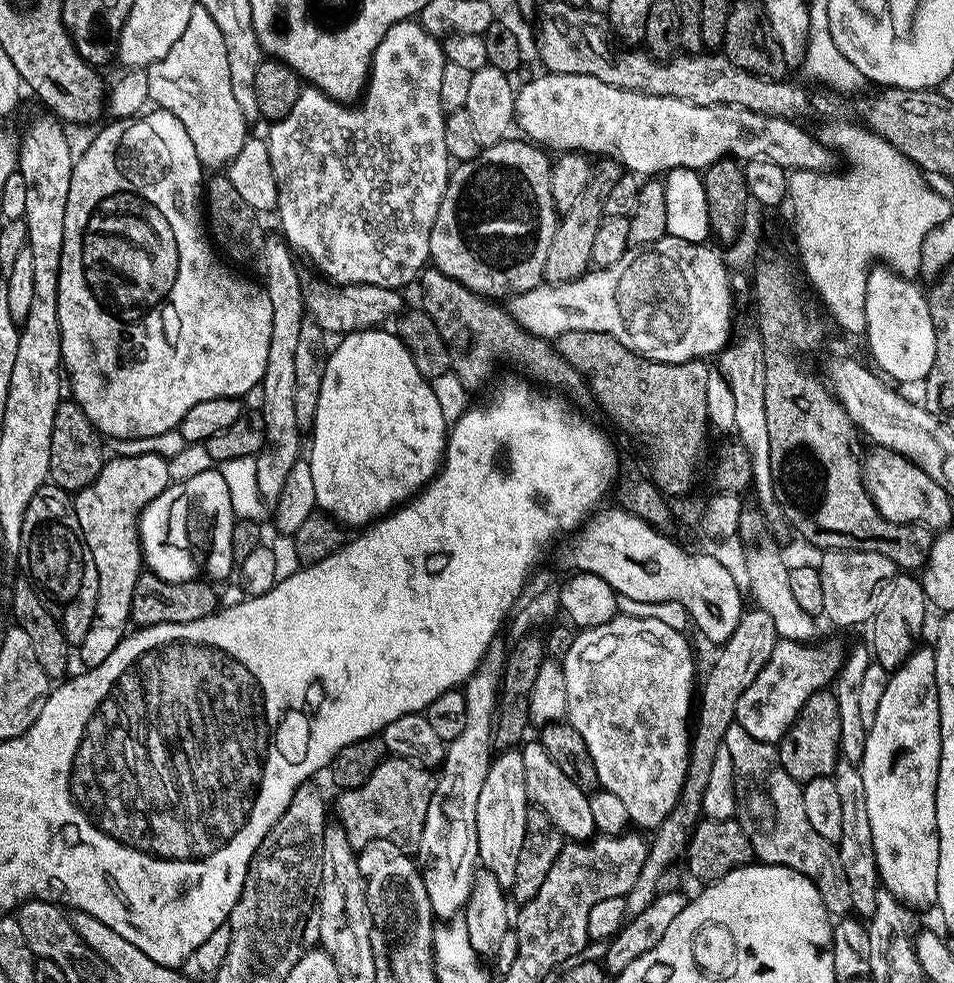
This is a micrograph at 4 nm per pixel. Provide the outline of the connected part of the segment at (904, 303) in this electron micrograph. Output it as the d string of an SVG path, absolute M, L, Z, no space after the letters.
M876 266L868 273L864 298L864 332L868 336L868 348L876 359L875 367L885 377L893 376L904 384L927 381L936 353L936 331L930 318L928 297L912 283L916 282L887 266Z

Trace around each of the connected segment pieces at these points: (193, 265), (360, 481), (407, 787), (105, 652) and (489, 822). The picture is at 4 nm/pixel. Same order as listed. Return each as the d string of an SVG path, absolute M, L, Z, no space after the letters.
M163 110L145 111L135 118L113 119L106 126L99 129L97 137L89 143L89 149L78 161L72 165L72 177L70 178L70 198L66 198L66 226L62 234L62 262L60 263L60 273L58 274L58 322L60 323L60 358L63 367L66 369L66 380L72 383L71 399L76 402L77 406L90 418L90 422L95 426L96 431L101 437L112 439L142 439L150 438L152 435L163 434L171 428L179 428L182 418L198 402L210 402L210 398L244 398L247 392L252 392L261 387L264 375L266 374L266 358L270 358L270 326L274 322L274 313L270 307L270 294L259 283L256 284L247 275L233 270L218 255L209 233L206 231L206 220L202 215L202 180L200 184L200 172L202 165L198 154L194 150L194 142L190 142L190 134L186 134L186 126L174 118L174 114Z
M367 330L350 332L339 337L340 345L333 347L328 353L326 370L322 374L322 390L318 394L318 410L314 422L310 425L312 432L312 453L306 456L310 466L310 474L314 474L314 498L319 511L329 513L340 521L341 525L352 530L360 530L371 525L382 516L387 516L389 512L400 507L401 504L408 503L416 493L429 484L436 477L444 462L444 447L448 445L448 434L450 425L444 420L442 408L438 404L438 398L432 389L430 381L418 372L411 357L410 350L398 337L395 331L382 332L384 330Z
M386 758L362 786L346 788L339 793L336 808L334 804L335 819L346 830L352 848L363 850L367 844L385 840L394 842L394 846L406 853L415 853L422 842L423 824L436 782L437 777L429 769L411 760Z
M150 453L109 459L98 478L94 478L94 482L90 482L90 486L81 492L75 493L78 526L82 526L84 541L98 570L96 617L86 638L78 645L85 669L106 662L114 646L118 646L118 642L126 635L132 615L130 602L142 571L140 515L147 504L158 498L169 485L168 460L157 453Z
M504 750L493 759L482 785L477 808L477 840L479 863L483 871L494 874L506 890L514 885L514 870L518 870L518 854L526 834L526 814L530 807L526 790L526 766L522 766L522 751Z

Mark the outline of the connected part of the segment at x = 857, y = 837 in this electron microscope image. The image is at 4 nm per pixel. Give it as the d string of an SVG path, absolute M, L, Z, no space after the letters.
M846 759L836 764L832 775L837 787L838 798L841 799L842 838L836 841L842 870L850 887L852 912L862 920L872 917L880 891L879 877L876 874L876 859L873 854L872 835L866 813L866 794L862 790L862 776L859 767Z

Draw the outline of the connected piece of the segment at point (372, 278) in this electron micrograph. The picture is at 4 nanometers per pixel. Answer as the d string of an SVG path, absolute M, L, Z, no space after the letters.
M415 19L403 20L390 26L382 42L378 42L378 50L372 56L372 71L366 91L355 107L348 102L331 100L324 92L308 86L301 91L298 102L294 102L294 110L290 110L286 118L275 121L269 127L272 129L266 133L266 139L270 164L277 180L277 209L281 228L279 231L297 253L305 252L312 259L313 266L321 272L319 275L327 278L333 285L369 284L400 290L404 288L403 284L408 284L411 280L413 283L429 263L430 230L434 226L434 218L438 218L438 206L442 202L442 194L446 190L450 175L450 157L446 150L444 133L446 113L442 106L442 70L445 63L443 43L437 37L431 36Z

